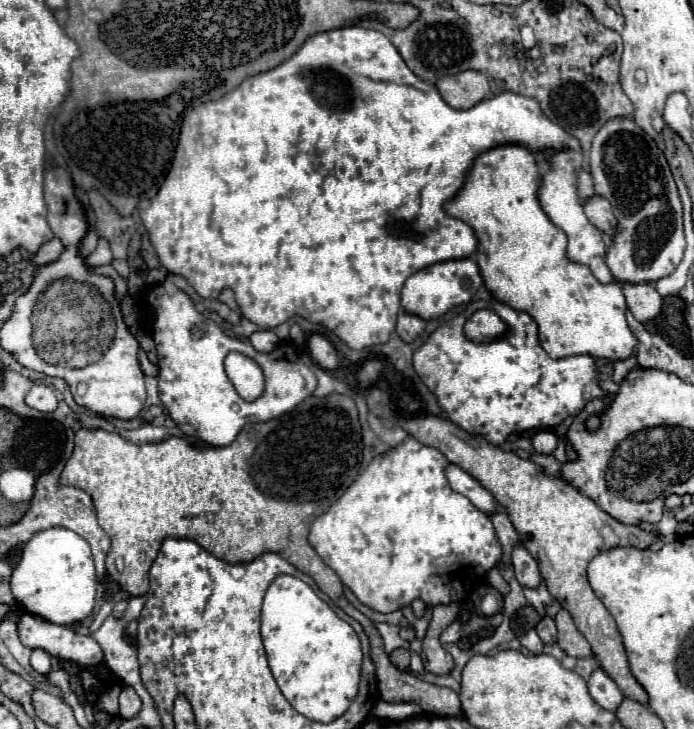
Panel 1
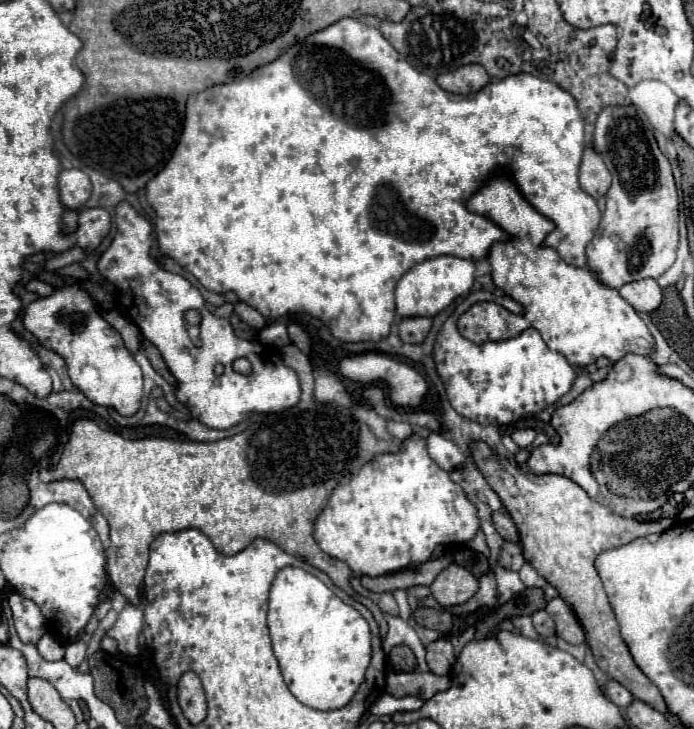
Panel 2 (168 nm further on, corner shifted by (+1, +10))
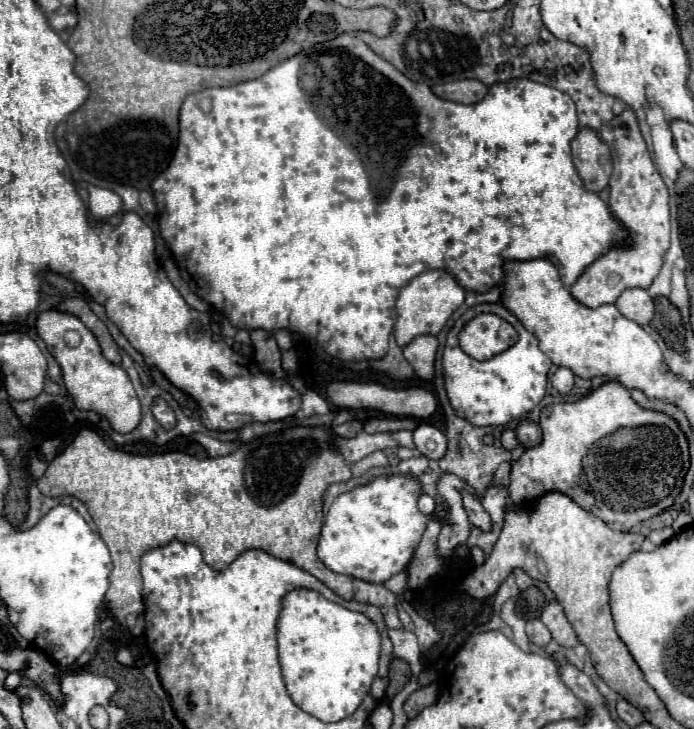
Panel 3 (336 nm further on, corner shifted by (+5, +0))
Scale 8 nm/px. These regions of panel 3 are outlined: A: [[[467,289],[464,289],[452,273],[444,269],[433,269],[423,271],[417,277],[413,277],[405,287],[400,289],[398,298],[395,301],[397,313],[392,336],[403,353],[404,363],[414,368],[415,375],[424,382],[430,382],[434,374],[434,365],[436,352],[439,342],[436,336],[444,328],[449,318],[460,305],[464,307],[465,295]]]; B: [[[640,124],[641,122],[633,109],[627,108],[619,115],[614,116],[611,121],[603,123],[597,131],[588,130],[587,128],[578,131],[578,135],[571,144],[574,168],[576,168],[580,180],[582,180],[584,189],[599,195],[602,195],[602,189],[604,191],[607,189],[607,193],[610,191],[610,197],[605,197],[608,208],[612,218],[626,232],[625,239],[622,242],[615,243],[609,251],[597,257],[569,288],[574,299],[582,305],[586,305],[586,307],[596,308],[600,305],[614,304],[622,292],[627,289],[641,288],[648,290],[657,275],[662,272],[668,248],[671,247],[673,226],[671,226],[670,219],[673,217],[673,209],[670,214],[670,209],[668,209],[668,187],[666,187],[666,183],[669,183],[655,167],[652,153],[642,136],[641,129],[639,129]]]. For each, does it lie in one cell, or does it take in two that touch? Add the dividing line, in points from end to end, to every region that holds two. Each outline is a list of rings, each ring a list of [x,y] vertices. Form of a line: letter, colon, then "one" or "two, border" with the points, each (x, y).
A: two, border (435, 336), (433, 334), (418, 334), (401, 348)
B: two, border (597, 131), (598, 137), (609, 149), (612, 165), (607, 189)

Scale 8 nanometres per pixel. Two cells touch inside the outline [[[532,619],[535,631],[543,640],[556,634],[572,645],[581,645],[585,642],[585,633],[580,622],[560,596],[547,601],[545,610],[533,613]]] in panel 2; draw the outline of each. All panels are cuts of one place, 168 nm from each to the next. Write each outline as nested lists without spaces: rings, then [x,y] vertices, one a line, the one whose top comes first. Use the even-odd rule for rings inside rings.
[[[560,596],[547,601],[545,610],[554,618],[555,634],[558,637],[572,645],[581,645],[585,642],[585,633],[580,622]]]
[[[546,610],[536,611],[532,614],[532,619],[539,638],[546,640],[547,637],[555,634],[554,618]]]

